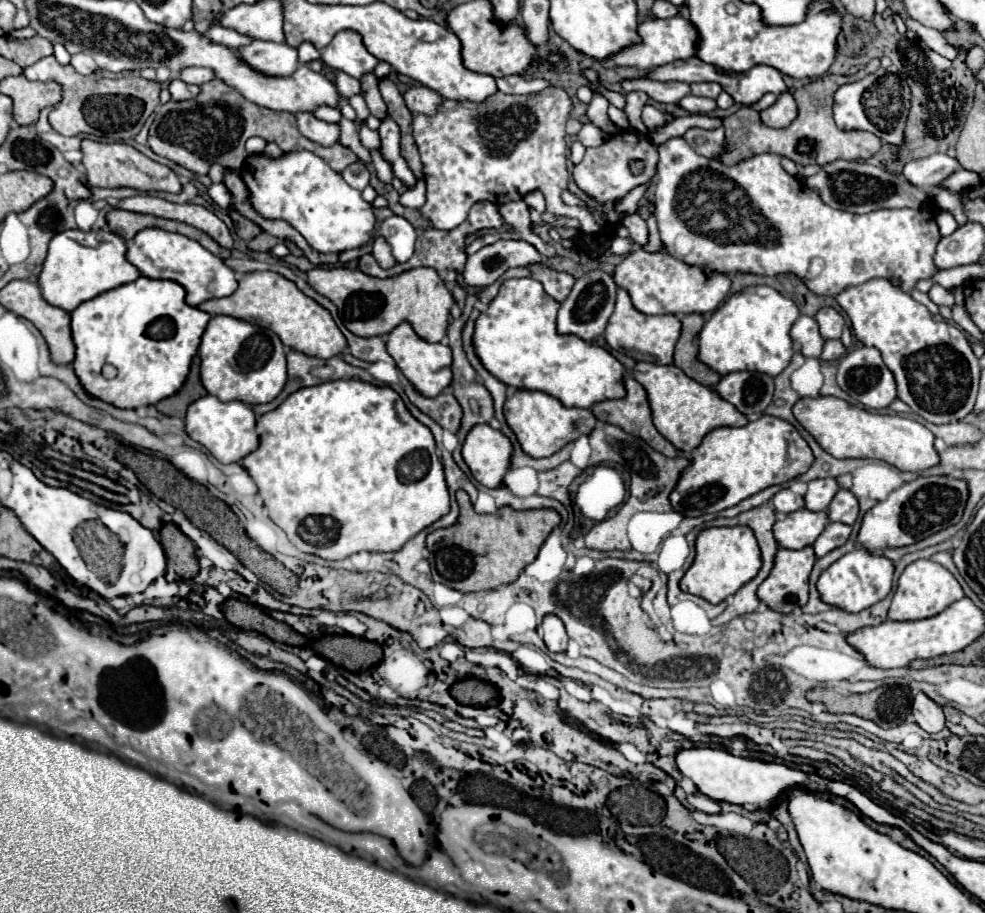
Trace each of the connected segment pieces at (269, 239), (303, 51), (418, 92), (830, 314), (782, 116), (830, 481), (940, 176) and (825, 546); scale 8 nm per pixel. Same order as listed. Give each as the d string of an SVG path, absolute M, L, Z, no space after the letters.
M262 232L260 236L256 236L254 240L250 240L250 242L248 242L248 248L250 248L250 250L254 250L254 252L268 252L268 250L270 250L270 248L274 248L278 242L280 242L278 238L274 238L274 236L270 236L270 234Z
M302 44L298 48L298 60L300 60L300 64L308 64L312 60L320 60L320 52L316 48L312 48L312 44Z
M412 86L404 92L406 106L412 114L434 114L438 104L442 102L442 96L426 86Z
M822 308L816 314L816 322L820 326L820 334L822 338L830 340L830 338L840 338L842 328L844 328L844 318L840 316L840 312L836 312L834 308Z
M790 92L780 94L776 104L760 112L760 118L770 128L786 128L796 118L796 102Z
M834 478L810 480L808 492L804 494L804 508L812 512L824 512L836 492L838 492L838 484Z
M934 154L922 160L914 160L908 162L902 170L902 176L918 188L932 188L936 184L940 184L944 178L948 178L956 168L958 168L958 160L950 158L948 154Z
M828 522L824 532L816 538L816 542L812 544L816 558L822 558L824 554L828 554L832 548L838 548L840 544L844 544L844 540L848 540L852 528L846 524L836 524L836 522Z

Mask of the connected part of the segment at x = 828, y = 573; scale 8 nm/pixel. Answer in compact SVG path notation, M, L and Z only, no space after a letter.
M854 548L852 552L844 554L840 560L836 560L820 574L816 590L822 602L842 608L846 612L860 612L888 596L888 592L892 590L892 576L894 576L894 566L888 558L870 554L864 548Z

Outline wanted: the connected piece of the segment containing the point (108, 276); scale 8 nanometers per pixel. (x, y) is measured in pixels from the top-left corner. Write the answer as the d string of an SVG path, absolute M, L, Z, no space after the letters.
M108 228L98 232L64 230L50 240L48 256L38 276L38 286L48 304L72 312L82 302L92 300L106 290L134 282L138 276L140 272L126 260L126 242Z

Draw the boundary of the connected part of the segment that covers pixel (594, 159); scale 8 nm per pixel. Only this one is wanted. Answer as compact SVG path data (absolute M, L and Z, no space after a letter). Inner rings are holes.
M622 130L622 132L616 132L610 138L606 138L598 148L588 148L586 154L584 154L584 160L578 166L574 166L572 178L574 178L576 186L584 194L594 198L596 202L600 202L600 204L608 204L608 202L616 204L630 190L634 190L636 186L648 184L656 174L656 164L658 164L658 150L652 144L652 140L648 136L640 136L640 134L630 132L630 130ZM632 158L638 158L638 160L646 162L644 172L638 174L638 176L634 176L628 170L628 160L632 160Z

